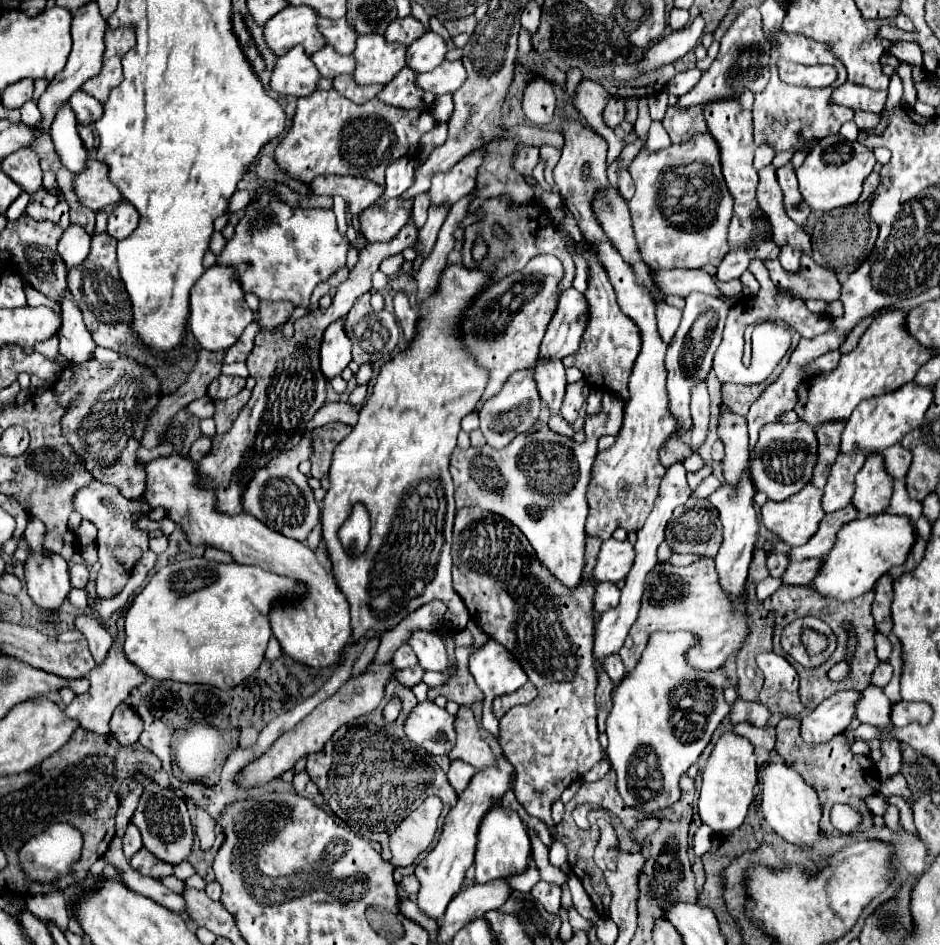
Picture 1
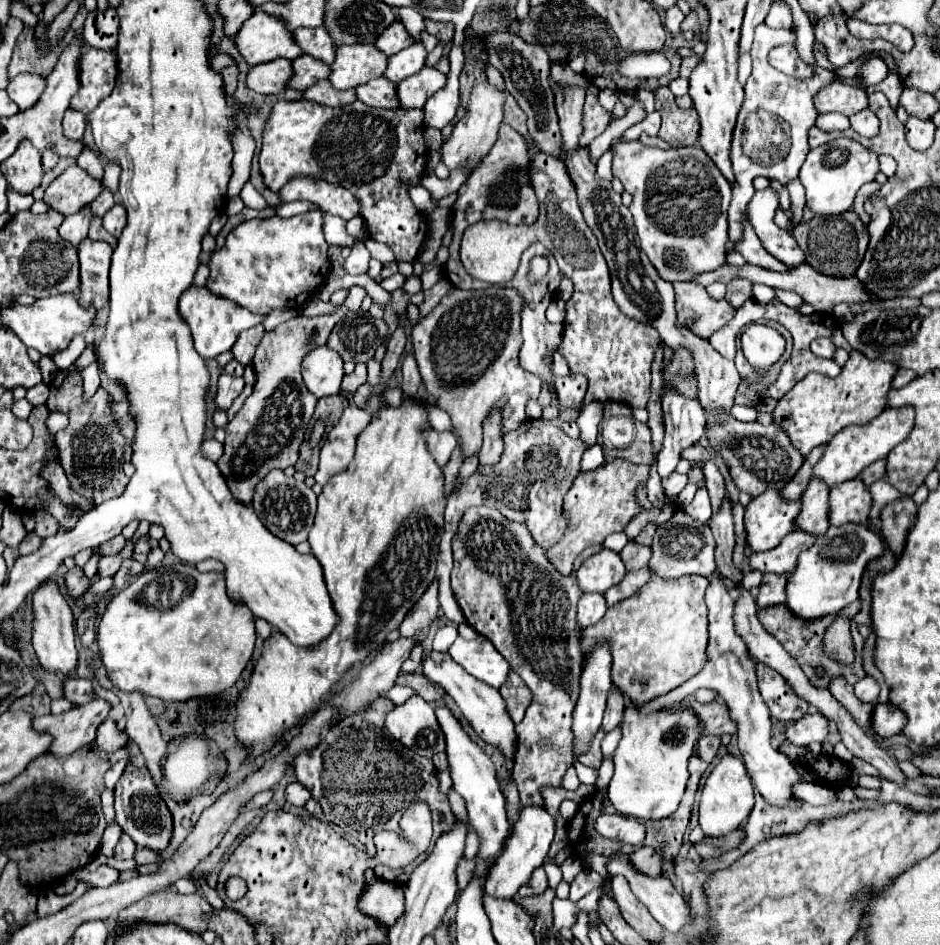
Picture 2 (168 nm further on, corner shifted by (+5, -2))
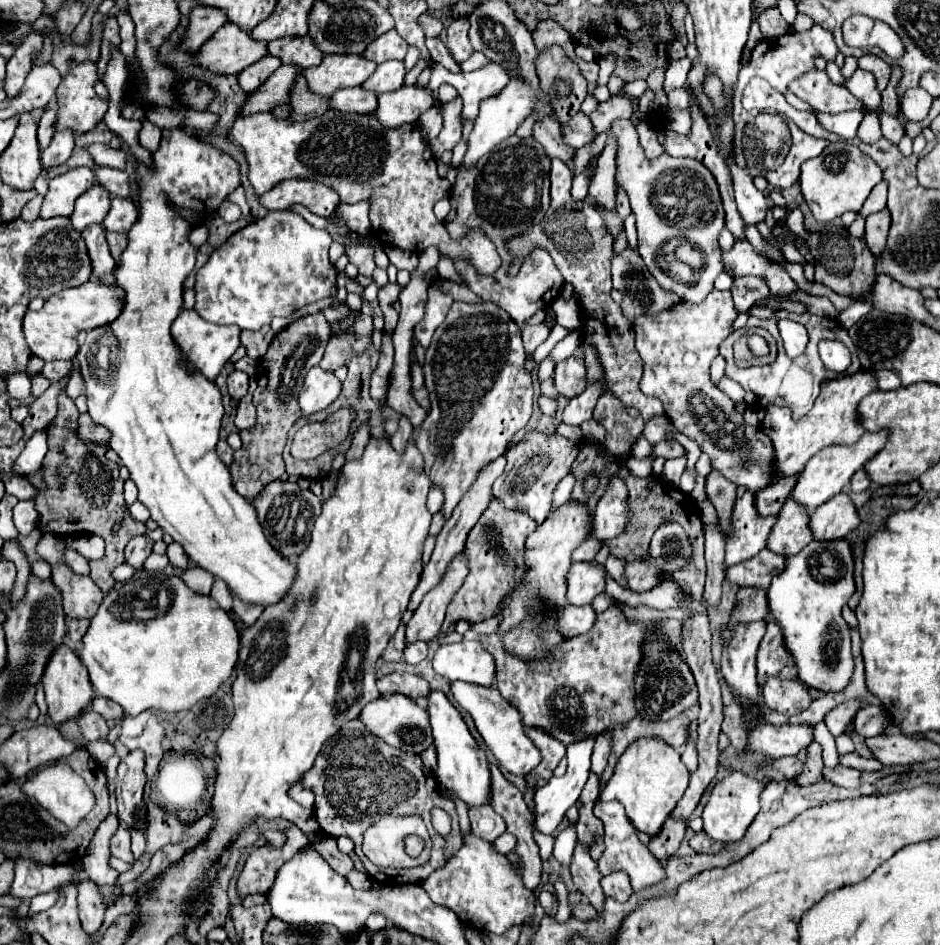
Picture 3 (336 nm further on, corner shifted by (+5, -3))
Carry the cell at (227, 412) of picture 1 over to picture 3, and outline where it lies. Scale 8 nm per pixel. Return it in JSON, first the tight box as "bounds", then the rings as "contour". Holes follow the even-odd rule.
{"bounds":[234,380,256,428],"contour":[[[252,380],[250,388],[248,388],[248,394],[240,400],[238,414],[234,418],[238,428],[252,428],[254,422],[256,422],[256,412],[254,412],[254,406],[252,406],[252,392],[254,392],[254,388],[256,388],[256,382]]]}

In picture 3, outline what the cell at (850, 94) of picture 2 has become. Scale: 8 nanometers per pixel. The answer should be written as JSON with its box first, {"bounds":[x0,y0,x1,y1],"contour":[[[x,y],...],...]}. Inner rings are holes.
{"bounds":[790,70,864,114],"contour":[[[810,70],[804,76],[796,78],[790,84],[790,92],[794,92],[800,100],[808,102],[814,110],[828,114],[838,114],[864,106],[862,100],[850,94],[844,86],[834,84],[828,74],[820,70]]]}

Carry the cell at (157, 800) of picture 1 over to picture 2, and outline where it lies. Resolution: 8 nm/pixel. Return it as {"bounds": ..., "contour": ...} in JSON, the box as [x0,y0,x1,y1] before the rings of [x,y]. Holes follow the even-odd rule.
{"bounds":[116,763,172,851],"contour":[[[128,763],[120,781],[116,783],[116,823],[134,839],[138,847],[148,847],[152,851],[166,849],[172,837],[172,815],[166,809],[166,803],[162,801],[146,767]]]}

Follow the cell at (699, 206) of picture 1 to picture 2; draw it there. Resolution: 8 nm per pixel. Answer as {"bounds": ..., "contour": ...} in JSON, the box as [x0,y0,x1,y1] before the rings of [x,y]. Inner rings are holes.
{"bounds":[612,137,730,283],"contour":[[[622,137],[612,141],[612,173],[622,181],[624,189],[632,195],[630,213],[634,215],[636,233],[642,251],[648,255],[650,263],[656,267],[658,275],[670,283],[692,281],[700,273],[716,271],[726,263],[726,241],[728,241],[728,205],[730,205],[730,183],[714,161],[704,153],[702,147],[676,147],[658,149],[646,147],[638,139],[626,141]]]}

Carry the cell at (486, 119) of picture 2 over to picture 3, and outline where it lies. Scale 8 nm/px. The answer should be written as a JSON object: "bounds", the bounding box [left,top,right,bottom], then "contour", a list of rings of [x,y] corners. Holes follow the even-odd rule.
{"bounds":[426,62,510,124],"contour":[[[490,62],[488,66],[484,66],[476,72],[470,72],[470,74],[466,74],[466,72],[454,74],[441,64],[435,63],[426,87],[432,92],[434,105],[436,105],[439,103],[439,86],[444,82],[452,84],[464,100],[464,108],[462,108],[462,124],[464,124],[466,120],[474,120],[478,116],[480,102],[486,98],[492,98],[494,94],[500,94],[506,88],[508,80],[510,78],[508,78],[506,70],[494,62]]]}

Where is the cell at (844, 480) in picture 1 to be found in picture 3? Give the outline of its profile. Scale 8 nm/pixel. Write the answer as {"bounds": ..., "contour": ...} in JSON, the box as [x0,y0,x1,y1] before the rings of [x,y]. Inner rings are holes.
{"bounds":[768,498,814,556],"contour":[[[788,498],[768,538],[768,548],[782,556],[798,554],[810,540],[814,540],[814,536],[810,534],[808,522],[810,522],[810,516],[802,514],[802,510],[798,510],[798,506],[794,506],[794,502],[790,502]]]}

